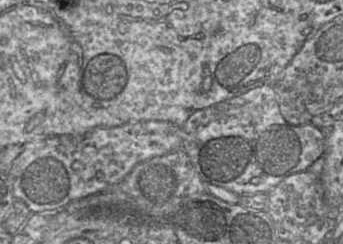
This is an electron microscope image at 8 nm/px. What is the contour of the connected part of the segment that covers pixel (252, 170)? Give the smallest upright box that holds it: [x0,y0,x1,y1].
[182,85,326,194]

